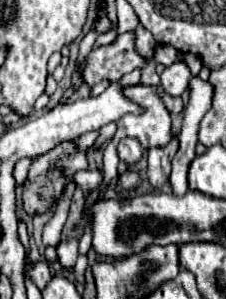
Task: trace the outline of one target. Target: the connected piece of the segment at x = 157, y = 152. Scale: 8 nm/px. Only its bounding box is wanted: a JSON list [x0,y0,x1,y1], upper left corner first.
[149,135,179,187]

